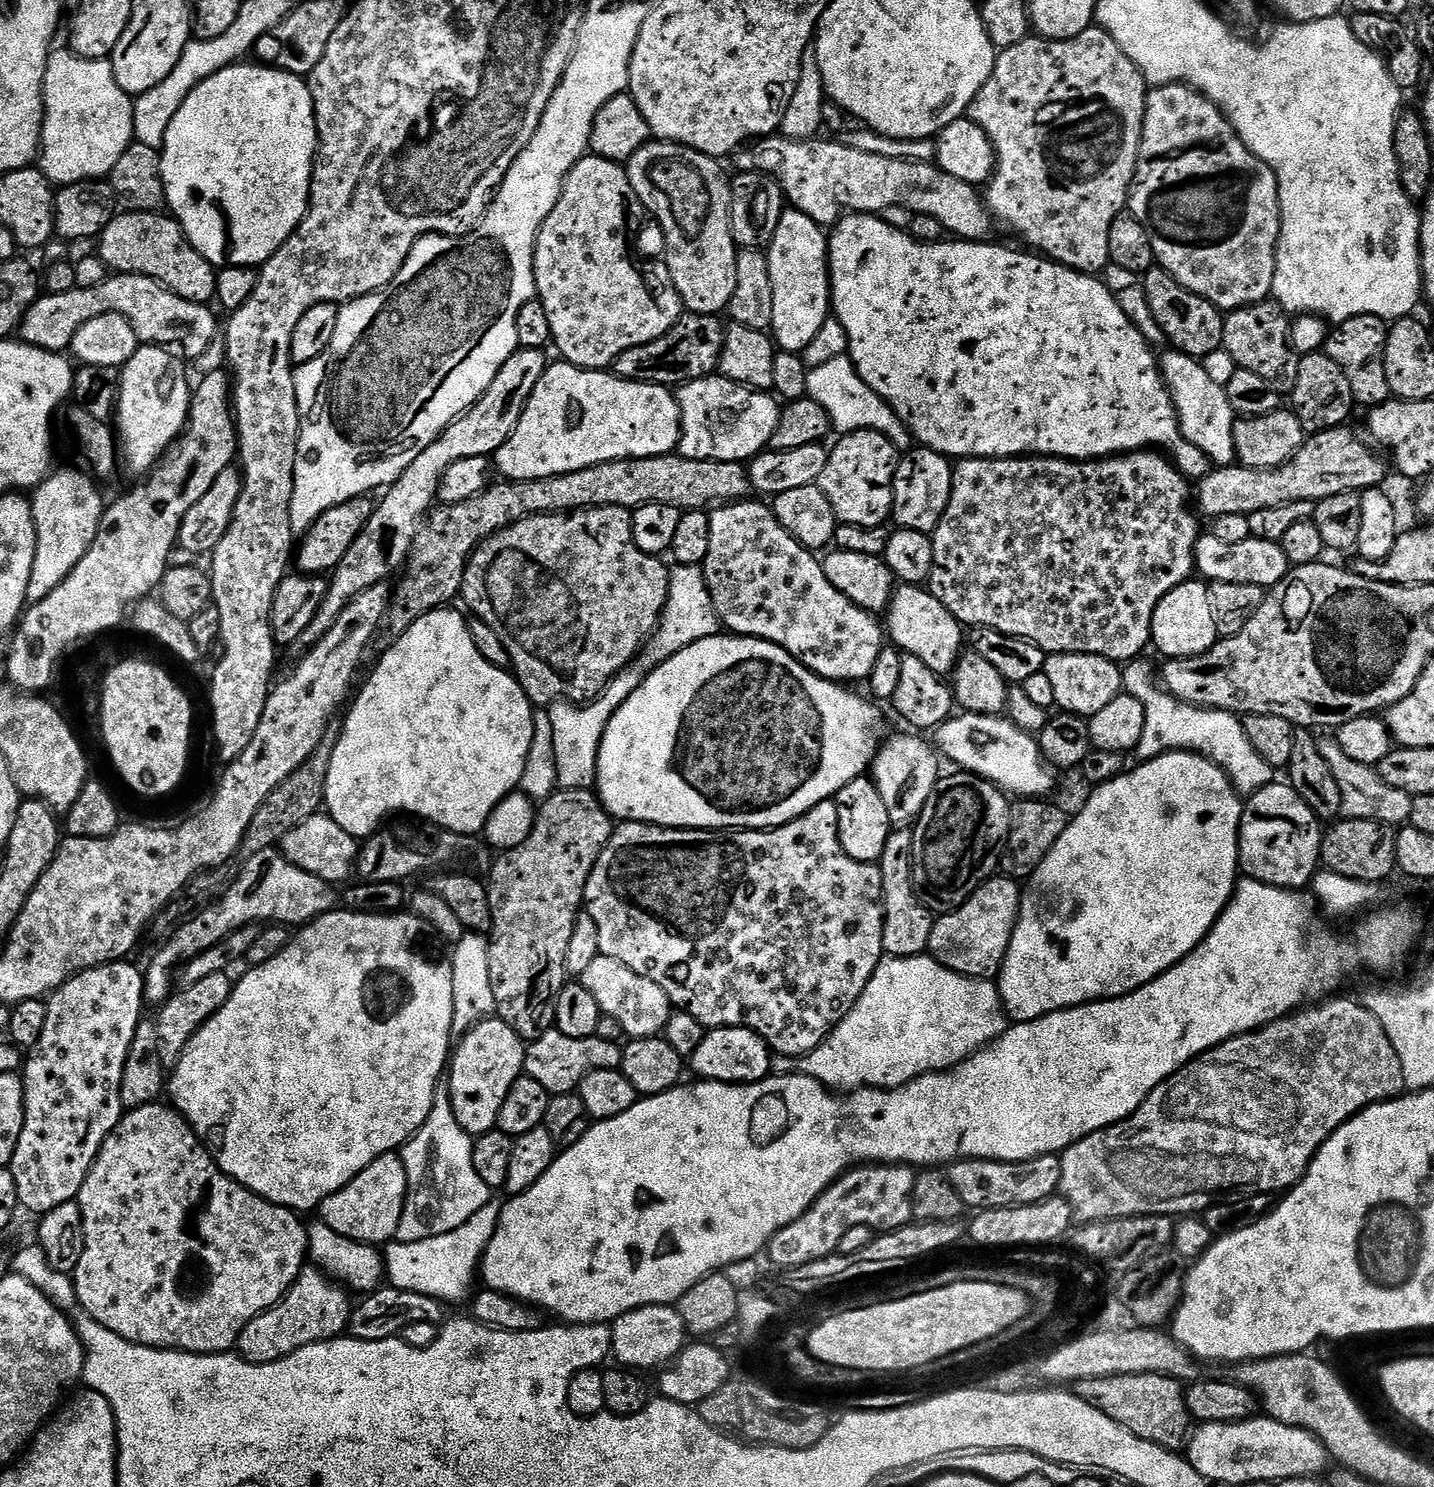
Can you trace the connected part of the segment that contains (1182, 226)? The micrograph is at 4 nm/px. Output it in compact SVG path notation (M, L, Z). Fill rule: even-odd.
M1164 82L1153 87L1148 93L1136 173L1132 179L1132 191L1128 193L1127 207L1130 209L1130 215L1138 218L1142 226L1146 226L1146 234L1150 234L1150 246L1154 246L1156 264L1168 271L1179 284L1186 286L1186 290L1206 298L1215 308L1221 310L1245 308L1272 296L1276 247L1280 237L1280 199L1276 171L1243 144L1240 135L1232 128L1232 123L1224 117L1214 102L1207 100L1203 94L1193 90L1187 83Z

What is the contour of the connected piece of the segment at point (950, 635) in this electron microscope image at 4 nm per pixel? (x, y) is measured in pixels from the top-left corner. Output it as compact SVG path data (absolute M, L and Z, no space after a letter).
M915 584L897 587L892 602L888 605L886 619L888 619L888 624L886 620L887 639L901 653L914 658L922 658L922 662L926 662L926 666L930 666L930 670L934 670L934 674L938 674L942 678L951 677L956 670L961 652L966 648L966 628L954 618L954 614L950 614L950 610L946 610L946 606L942 606L942 602L938 602L938 598L934 598L931 590Z

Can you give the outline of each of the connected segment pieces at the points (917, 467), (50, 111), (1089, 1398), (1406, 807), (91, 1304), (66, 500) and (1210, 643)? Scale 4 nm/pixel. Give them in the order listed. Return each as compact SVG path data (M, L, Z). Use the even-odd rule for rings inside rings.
M923 446L913 447L901 455L893 478L891 519L896 528L935 533L952 497L952 469L949 457Z
M71 50L53 51L48 57L44 75L44 125L40 135L38 167L53 186L77 184L87 180L111 177L115 163L134 143L133 97L114 78L111 59L82 58Z
M1122 1374L1106 1378L1090 1378L1079 1380L1074 1385L1074 1391L1078 1398L1094 1406L1094 1410L1102 1410L1106 1418L1130 1430L1130 1434L1146 1442L1154 1442L1170 1452L1179 1453L1190 1439L1190 1429L1194 1421L1186 1406L1184 1397L1186 1388L1181 1381L1175 1380L1172 1376Z
M1335 738L1321 739L1320 749L1322 758L1326 758L1330 770L1334 770L1334 778L1342 790L1342 813L1347 819L1373 820L1393 826L1404 826L1409 823L1413 796L1402 790L1394 790L1394 786L1382 782L1373 765L1354 762L1354 758L1350 758L1350 754L1342 750L1342 746Z
M164 1102L125 1111L120 1125L106 1138L98 1158L88 1172L86 1182L82 1182L78 1203L84 1223L84 1249L74 1273L76 1303L81 1309L84 1307L83 1315L106 1326L106 1330L135 1344L145 1344L147 1348L201 1354L231 1353L236 1347L242 1330L246 1330L246 1326L254 1318L258 1318L258 1314L275 1306L291 1290L292 1283L306 1266L308 1229L305 1221L300 1221L303 1219L291 1208L284 1208L281 1204L271 1204L269 1200L263 1200L261 1196L227 1176L216 1165L216 1159L211 1152L196 1137L196 1131L191 1124L175 1108Z
M79 467L59 468L49 472L30 496L38 546L34 550L34 570L30 570L29 605L42 602L42 598L66 582L74 566L78 566L86 550L90 550L104 517L106 499L96 489L97 481Z
M1193 578L1170 590L1154 610L1152 644L1164 658L1200 656L1216 644L1218 633L1212 609L1212 594L1207 583Z

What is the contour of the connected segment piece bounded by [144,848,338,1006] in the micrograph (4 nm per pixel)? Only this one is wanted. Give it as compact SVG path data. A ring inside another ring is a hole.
M276 848L262 850L262 854L247 857L243 863L244 869L241 870L240 877L225 890L224 897L221 900L214 901L209 908L202 909L188 922L184 923L183 921L163 943L165 945L162 950L153 956L148 968L145 967L144 999L149 1005L159 1006L172 995L174 991L172 980L175 970L177 973L177 970L183 964L188 963L202 952L218 946L218 942L226 939L231 932L237 932L239 928L259 924L264 926L293 926L292 924L303 926L312 923L313 920L317 920L320 916L324 916L337 907L338 892L333 885L327 884L325 880L314 874L306 874L306 870L294 866L284 857L284 853Z

